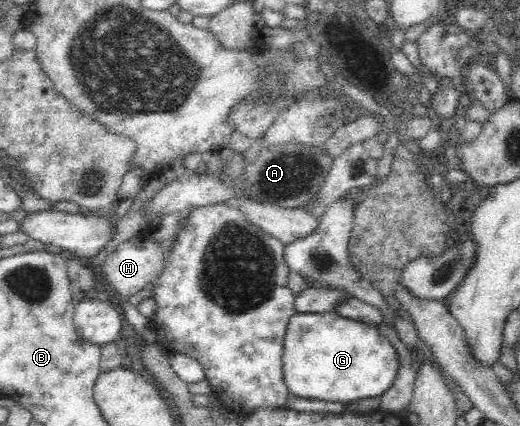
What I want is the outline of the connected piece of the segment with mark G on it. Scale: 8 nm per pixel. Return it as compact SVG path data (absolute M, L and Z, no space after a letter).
M349 296L334 312L296 313L289 321L283 341L283 376L291 395L306 399L319 399L350 403L367 397L378 398L398 375L399 355L389 339L386 339L377 326L385 323L383 315L376 307Z

